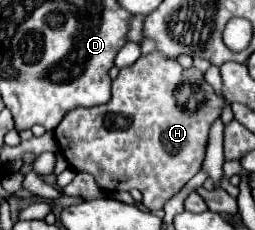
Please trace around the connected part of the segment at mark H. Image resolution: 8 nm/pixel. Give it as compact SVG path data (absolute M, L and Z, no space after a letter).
M153 50L135 64L121 68L113 80L113 98L107 104L71 110L55 128L55 138L71 168L91 174L99 188L109 192L137 188L143 194L143 204L155 212L201 170L209 144L209 128L221 116L223 106L223 98L205 82L201 70L183 68L177 60L169 60Z

